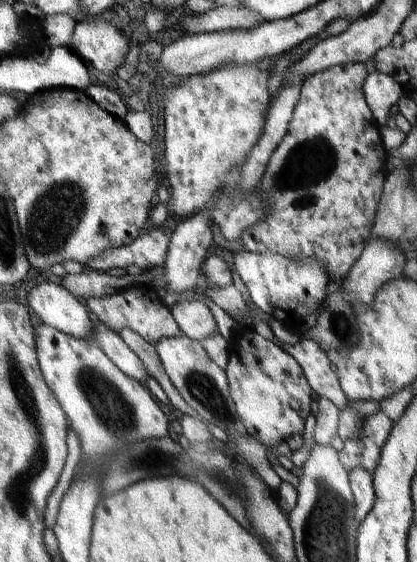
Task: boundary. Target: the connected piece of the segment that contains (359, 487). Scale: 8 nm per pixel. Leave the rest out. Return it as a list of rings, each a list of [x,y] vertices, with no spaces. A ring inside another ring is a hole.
[[[361,467],[349,471],[348,478],[355,501],[355,527],[358,528],[376,500],[373,479]]]

